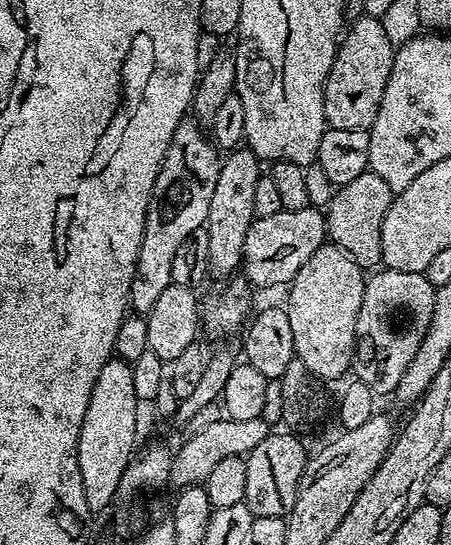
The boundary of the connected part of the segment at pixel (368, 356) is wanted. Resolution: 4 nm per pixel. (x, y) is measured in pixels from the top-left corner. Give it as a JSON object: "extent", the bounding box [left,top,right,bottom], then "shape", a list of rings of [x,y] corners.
{"extent":[351,268,435,397],"shape":[[[387,268],[376,276],[368,275],[363,286],[361,310],[357,310],[355,353],[351,359],[354,379],[365,382],[376,397],[394,393],[401,374],[409,368],[429,318],[433,318],[435,288],[421,272]]]}

